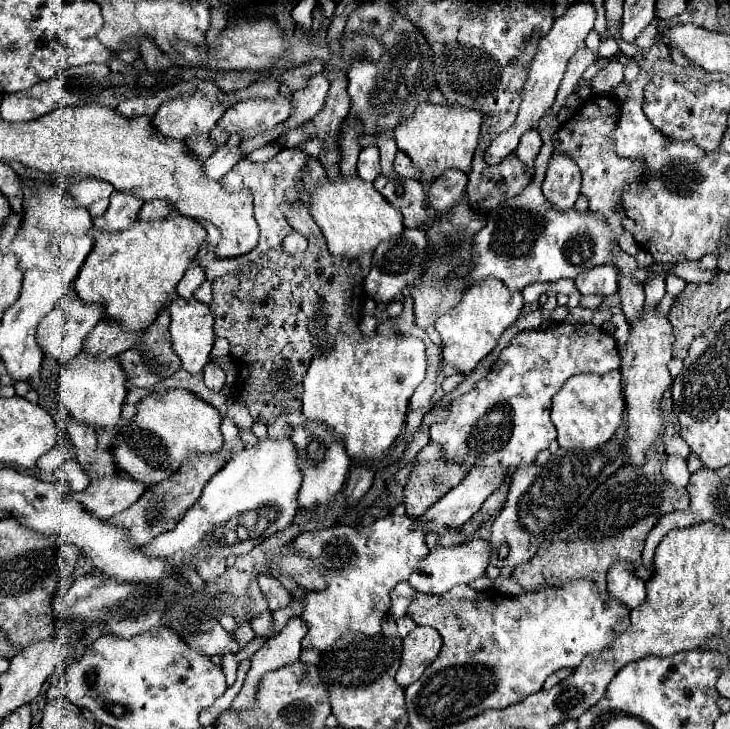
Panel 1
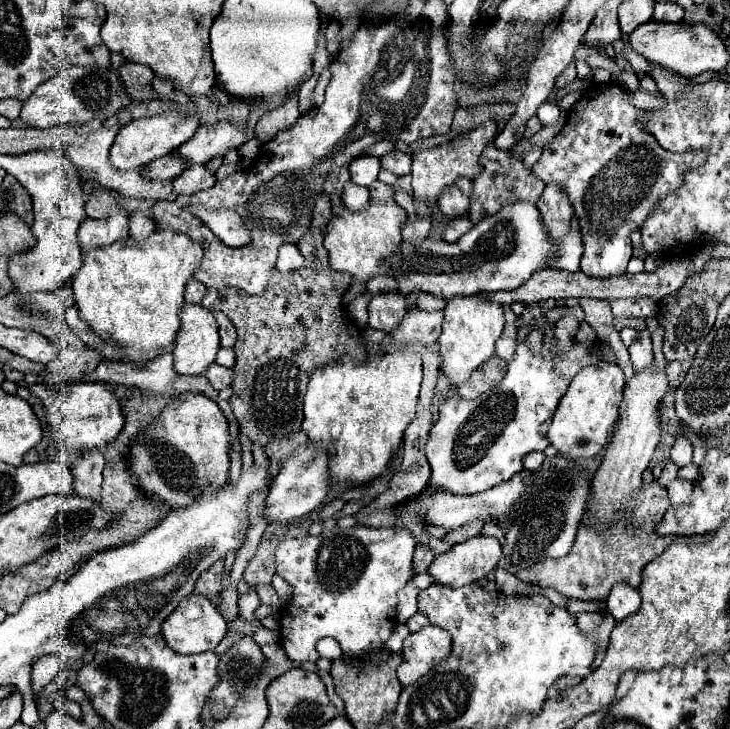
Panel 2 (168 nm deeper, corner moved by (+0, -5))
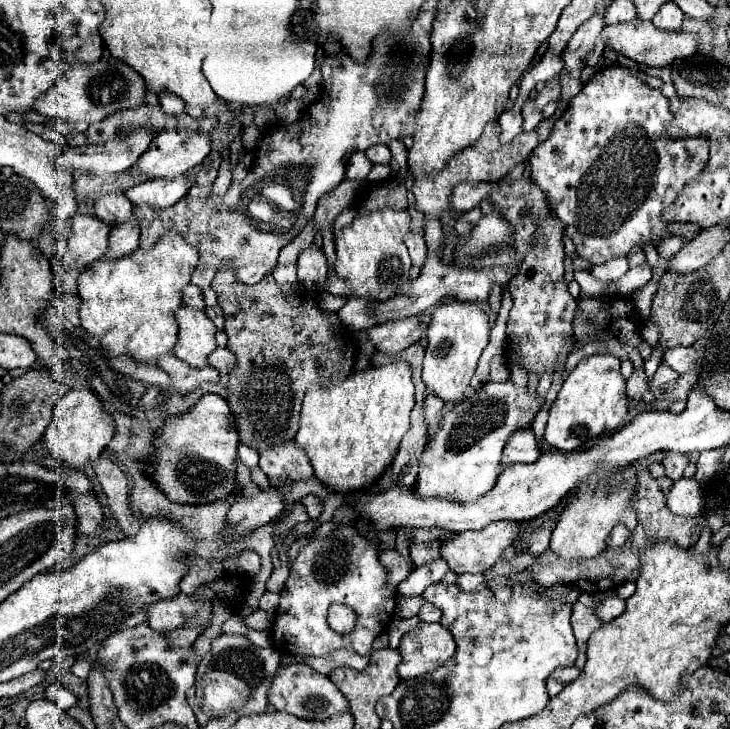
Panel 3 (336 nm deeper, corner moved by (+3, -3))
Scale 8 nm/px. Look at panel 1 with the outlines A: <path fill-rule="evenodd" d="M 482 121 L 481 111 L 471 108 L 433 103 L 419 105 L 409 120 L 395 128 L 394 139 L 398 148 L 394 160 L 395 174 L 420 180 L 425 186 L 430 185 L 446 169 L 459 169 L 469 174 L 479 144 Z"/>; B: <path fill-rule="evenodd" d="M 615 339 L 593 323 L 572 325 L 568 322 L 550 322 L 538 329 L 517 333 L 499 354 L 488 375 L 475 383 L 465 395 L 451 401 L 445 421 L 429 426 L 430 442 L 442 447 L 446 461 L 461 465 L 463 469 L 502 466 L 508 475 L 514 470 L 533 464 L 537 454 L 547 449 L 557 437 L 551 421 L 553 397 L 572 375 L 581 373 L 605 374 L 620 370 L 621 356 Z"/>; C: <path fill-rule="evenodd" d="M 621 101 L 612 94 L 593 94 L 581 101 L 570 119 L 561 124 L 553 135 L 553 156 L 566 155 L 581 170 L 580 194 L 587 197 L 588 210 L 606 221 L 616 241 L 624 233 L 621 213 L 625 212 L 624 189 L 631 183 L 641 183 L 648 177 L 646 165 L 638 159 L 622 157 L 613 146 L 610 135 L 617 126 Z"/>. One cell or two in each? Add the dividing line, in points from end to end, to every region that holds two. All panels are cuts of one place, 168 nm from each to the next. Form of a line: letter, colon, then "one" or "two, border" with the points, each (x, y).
A: two, border (398, 150), (402, 151), (419, 171), (420, 179)
B: one
C: one

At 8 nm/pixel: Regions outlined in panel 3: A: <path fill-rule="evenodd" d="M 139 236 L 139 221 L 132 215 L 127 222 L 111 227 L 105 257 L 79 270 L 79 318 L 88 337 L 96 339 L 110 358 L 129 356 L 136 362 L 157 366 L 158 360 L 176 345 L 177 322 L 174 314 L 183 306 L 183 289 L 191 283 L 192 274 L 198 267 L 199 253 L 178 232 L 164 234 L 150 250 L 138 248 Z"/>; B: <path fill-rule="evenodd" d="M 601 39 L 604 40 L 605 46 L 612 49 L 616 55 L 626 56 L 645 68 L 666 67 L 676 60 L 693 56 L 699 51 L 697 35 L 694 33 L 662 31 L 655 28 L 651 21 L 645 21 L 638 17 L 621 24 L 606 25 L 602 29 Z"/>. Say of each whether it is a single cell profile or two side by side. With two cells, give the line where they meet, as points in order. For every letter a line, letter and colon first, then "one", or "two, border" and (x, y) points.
A: two, border (138, 249), (121, 257), (105, 258)
B: one

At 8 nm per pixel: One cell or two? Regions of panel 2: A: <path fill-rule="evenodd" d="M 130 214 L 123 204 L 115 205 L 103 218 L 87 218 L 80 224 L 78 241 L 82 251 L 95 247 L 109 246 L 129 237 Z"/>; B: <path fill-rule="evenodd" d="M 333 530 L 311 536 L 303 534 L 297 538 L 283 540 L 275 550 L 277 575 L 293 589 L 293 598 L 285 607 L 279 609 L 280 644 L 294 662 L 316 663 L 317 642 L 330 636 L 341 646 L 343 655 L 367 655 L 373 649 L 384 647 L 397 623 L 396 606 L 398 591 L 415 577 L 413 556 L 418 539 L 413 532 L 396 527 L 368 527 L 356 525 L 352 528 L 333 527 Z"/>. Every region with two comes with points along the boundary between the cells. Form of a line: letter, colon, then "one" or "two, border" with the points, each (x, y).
A: one
B: one

